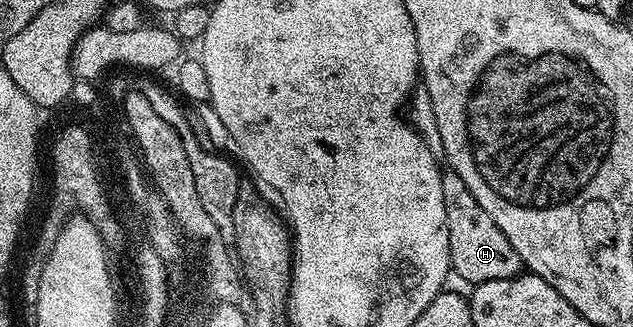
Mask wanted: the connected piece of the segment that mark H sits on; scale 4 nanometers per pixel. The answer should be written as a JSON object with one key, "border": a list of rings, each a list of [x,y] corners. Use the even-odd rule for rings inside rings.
{"border":[[[450,168],[444,169],[442,176],[451,269],[475,285],[487,283],[489,280],[515,278],[522,273],[520,256],[513,252],[512,244],[506,240],[505,234],[497,228],[497,224],[493,223],[485,208],[477,203],[461,176],[457,176],[457,172]]]}

